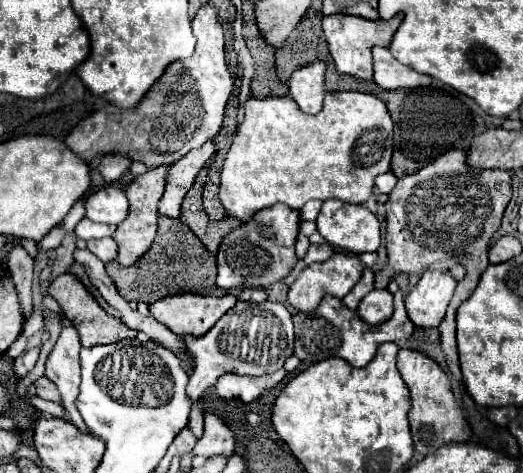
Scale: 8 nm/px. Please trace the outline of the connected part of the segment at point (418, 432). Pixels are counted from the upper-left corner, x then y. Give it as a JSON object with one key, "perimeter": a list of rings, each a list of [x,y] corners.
{"perimeter":[[[400,349],[398,371],[412,393],[412,409],[408,413],[408,419],[410,419],[414,449],[420,455],[430,455],[430,453],[438,451],[440,445],[446,445],[446,443],[462,443],[462,441],[470,439],[472,429],[470,429],[468,421],[464,419],[460,405],[454,399],[446,373],[438,367],[436,361],[432,361],[430,357],[422,355],[418,351]]]}

